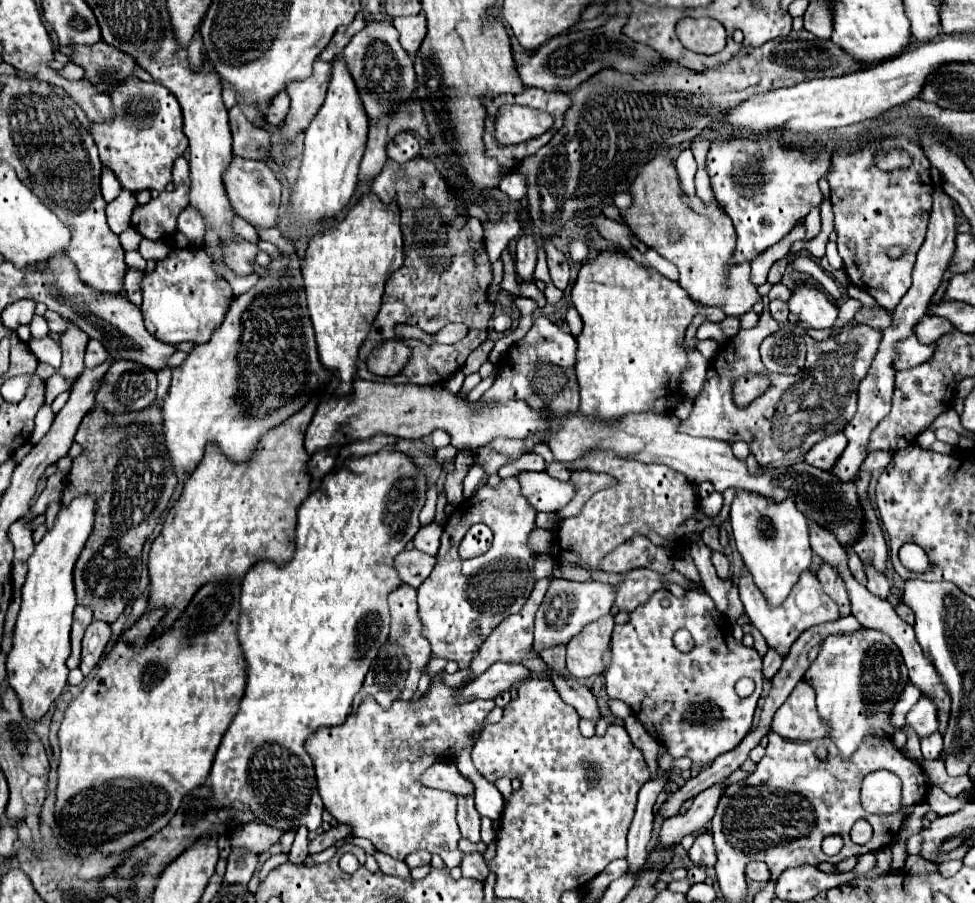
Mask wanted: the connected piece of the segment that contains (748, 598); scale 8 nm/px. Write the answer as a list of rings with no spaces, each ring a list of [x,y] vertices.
[[[742,567],[742,571],[740,571],[738,589],[740,589],[740,601],[744,603],[746,615],[750,617],[752,625],[764,635],[768,647],[780,651],[782,657],[788,655],[792,643],[794,643],[794,641],[800,637],[800,633],[804,633],[806,629],[840,619],[838,605],[834,603],[834,599],[830,599],[830,597],[824,593],[824,589],[822,589],[822,585],[820,585],[816,573],[812,573],[812,571],[804,571],[804,573],[800,575],[798,583],[796,583],[794,589],[790,591],[790,597],[786,597],[778,607],[770,607],[770,603],[768,603],[766,597],[762,595],[762,591],[754,585],[752,575],[748,573],[746,567]]]

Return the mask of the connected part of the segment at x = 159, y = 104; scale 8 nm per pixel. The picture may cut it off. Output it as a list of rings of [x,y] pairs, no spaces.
[[[128,77],[110,91],[114,119],[108,123],[92,123],[92,137],[100,151],[102,165],[110,167],[120,185],[132,193],[144,189],[164,191],[172,181],[174,159],[182,157],[188,139],[182,133],[182,109],[174,95],[154,81],[146,83],[138,77]]]

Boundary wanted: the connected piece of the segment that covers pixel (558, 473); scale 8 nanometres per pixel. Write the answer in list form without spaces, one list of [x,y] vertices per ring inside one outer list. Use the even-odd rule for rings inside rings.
[[[554,461],[554,463],[550,463],[550,465],[548,465],[548,469],[546,469],[546,473],[548,473],[550,477],[556,477],[556,479],[560,479],[560,481],[568,481],[568,479],[570,479],[570,475],[572,475],[572,471],[570,471],[570,465],[566,465],[566,463],[560,463],[560,461]]]

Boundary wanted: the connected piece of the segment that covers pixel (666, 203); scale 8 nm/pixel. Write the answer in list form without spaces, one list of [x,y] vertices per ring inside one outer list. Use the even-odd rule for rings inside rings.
[[[656,155],[640,169],[630,185],[630,195],[634,203],[620,211],[622,219],[632,229],[634,237],[678,267],[678,285],[684,287],[696,303],[718,307],[726,315],[742,315],[760,301],[756,287],[750,283],[750,263],[728,265],[728,259],[736,247],[736,231],[732,227],[732,219],[722,211],[718,203],[704,203],[696,195],[686,195],[680,187],[676,165],[668,155]],[[670,227],[680,227],[684,231],[682,241],[670,241]],[[726,281],[730,281],[730,287],[724,285]]]

